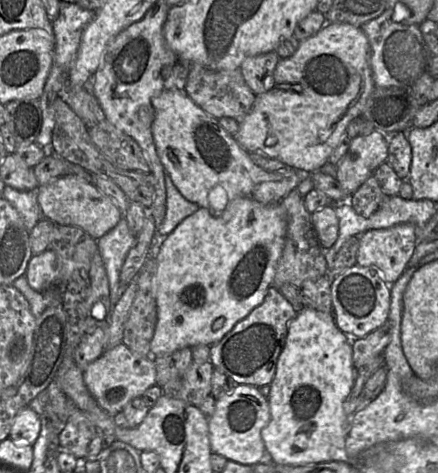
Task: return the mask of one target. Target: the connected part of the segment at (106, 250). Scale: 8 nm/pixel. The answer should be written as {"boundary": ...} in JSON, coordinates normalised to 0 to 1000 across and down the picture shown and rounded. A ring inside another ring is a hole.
{"boundary":[[[281,457],[260,482],[219,510],[237,554],[249,607],[253,607],[251,636],[256,662],[260,645],[283,615],[272,598],[274,575],[295,529],[311,514],[311,501],[297,490],[290,465]]]}

